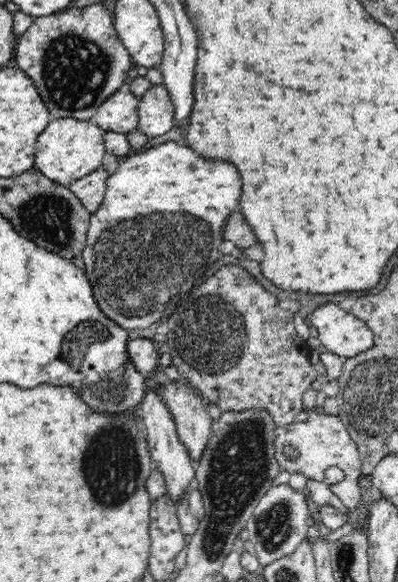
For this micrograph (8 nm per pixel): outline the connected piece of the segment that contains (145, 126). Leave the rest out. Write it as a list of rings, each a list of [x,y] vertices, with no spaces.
[[[152,85],[139,98],[138,128],[147,137],[168,133],[175,125],[175,107],[164,85]]]

